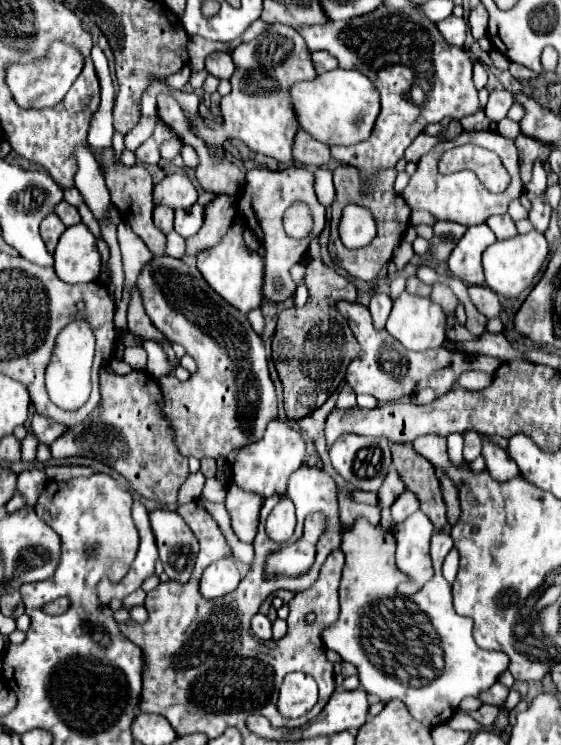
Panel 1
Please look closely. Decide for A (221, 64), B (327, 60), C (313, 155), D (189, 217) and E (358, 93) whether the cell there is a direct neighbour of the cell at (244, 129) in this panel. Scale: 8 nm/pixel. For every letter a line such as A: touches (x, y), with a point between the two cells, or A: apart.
A: touches (233, 64)
B: touches (313, 63)
C: touches (293, 145)
D: apart
E: touches (292, 100)

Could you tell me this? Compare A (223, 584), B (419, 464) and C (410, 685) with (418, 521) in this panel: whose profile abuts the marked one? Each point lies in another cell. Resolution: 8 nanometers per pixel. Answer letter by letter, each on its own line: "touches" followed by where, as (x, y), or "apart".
A: apart
B: touches (428, 517)
C: touches (408, 574)

